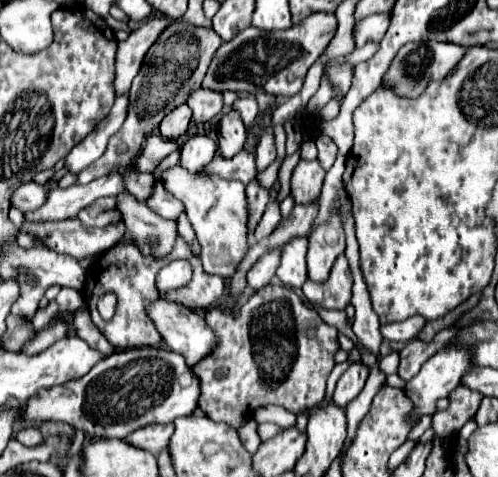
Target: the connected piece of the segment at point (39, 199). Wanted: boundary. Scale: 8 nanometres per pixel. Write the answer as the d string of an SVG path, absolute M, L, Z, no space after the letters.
M36 182L22 184L22 188L16 188L14 196L12 196L12 206L22 212L36 210L44 202L46 202L46 190L44 190L44 186L36 184Z

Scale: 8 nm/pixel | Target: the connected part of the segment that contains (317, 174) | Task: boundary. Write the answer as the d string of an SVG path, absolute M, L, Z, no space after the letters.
M300 160L292 172L290 178L290 194L296 204L312 202L322 192L322 180L324 180L324 168L316 160Z

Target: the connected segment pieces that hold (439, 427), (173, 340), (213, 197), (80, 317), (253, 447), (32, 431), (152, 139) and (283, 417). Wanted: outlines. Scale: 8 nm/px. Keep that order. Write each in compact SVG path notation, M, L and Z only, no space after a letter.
M456 388L450 394L450 408L444 412L436 412L432 416L432 428L438 436L448 436L456 430L460 430L478 410L482 400L482 394L468 390L468 388Z
M158 300L156 304L150 306L150 318L154 320L158 332L162 334L162 340L166 342L166 346L172 350L172 352L178 352L186 358L186 364L188 366L194 366L198 364L200 360L204 360L206 356L212 354L212 350L216 348L216 334L214 330L204 322L204 318L200 314L196 314L194 310L182 306L182 304L174 304L174 302L168 302L168 300Z
M174 166L162 172L166 188L184 204L186 214L196 232L200 244L200 260L206 272L224 278L234 276L238 264L244 260L248 244L248 200L244 194L244 184L236 180L222 180L218 176L198 176L186 172L182 166Z
M72 312L72 330L90 344L90 348L100 350L102 354L110 356L114 352L114 346L110 346L108 340L102 338L98 328L94 328L88 312Z
M250 420L250 422L246 422L240 430L238 430L238 434L240 434L240 440L242 440L242 444L244 444L244 448L250 452L250 454L254 454L256 450L258 450L258 446L260 446L260 438L258 438L258 432L256 432L256 422L254 420Z
M22 428L18 434L16 434L16 440L24 446L34 446L34 444L40 444L42 442L42 434L38 428Z
M148 136L146 144L136 160L136 168L140 172L152 172L158 166L158 162L174 150L180 150L180 146L176 142L166 140L162 136Z
M268 405L254 412L254 420L259 424L273 422L282 428L287 428L295 425L296 415L276 405Z

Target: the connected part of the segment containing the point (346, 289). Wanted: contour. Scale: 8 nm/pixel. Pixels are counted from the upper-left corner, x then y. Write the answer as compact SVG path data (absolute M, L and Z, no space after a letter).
M338 256L326 282L306 280L302 292L312 306L326 310L346 310L352 298L352 272L346 256Z

